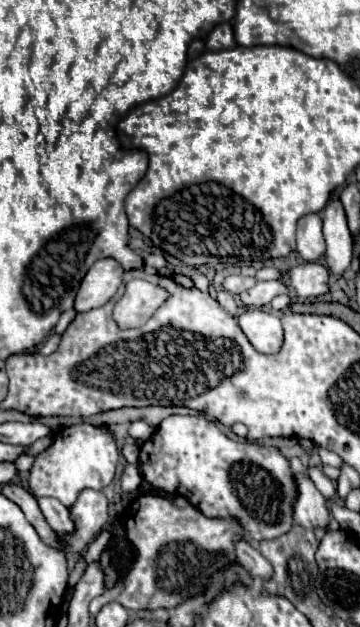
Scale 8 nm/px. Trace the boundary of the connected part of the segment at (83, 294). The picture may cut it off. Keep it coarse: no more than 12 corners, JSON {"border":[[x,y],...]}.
{"border":[[98,259],[80,283],[78,313],[106,305],[122,283],[118,261]]}

